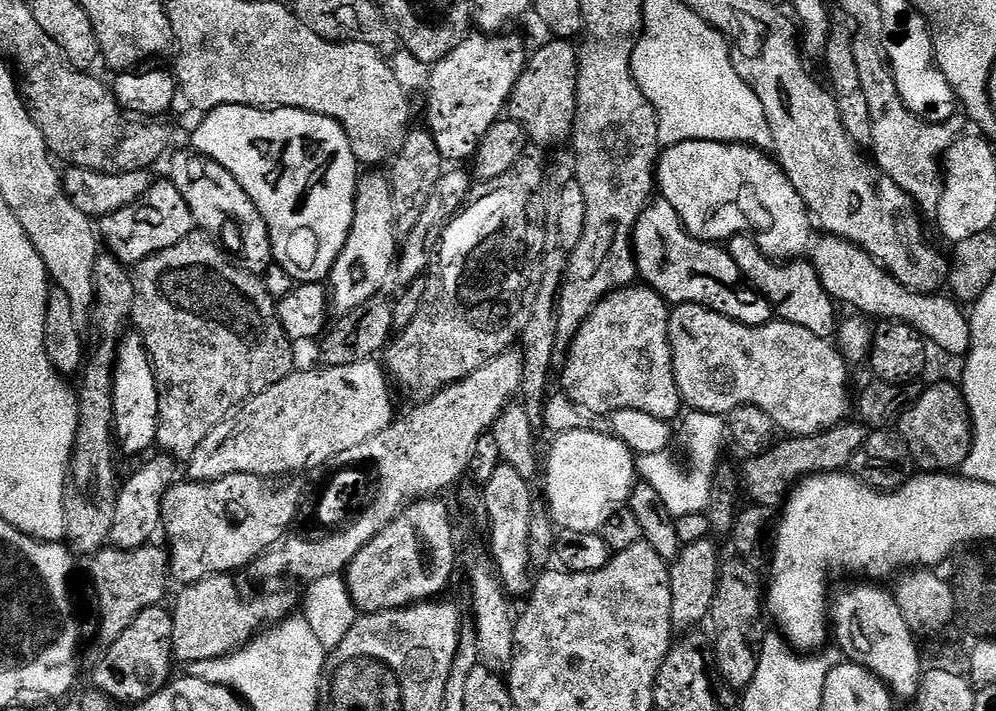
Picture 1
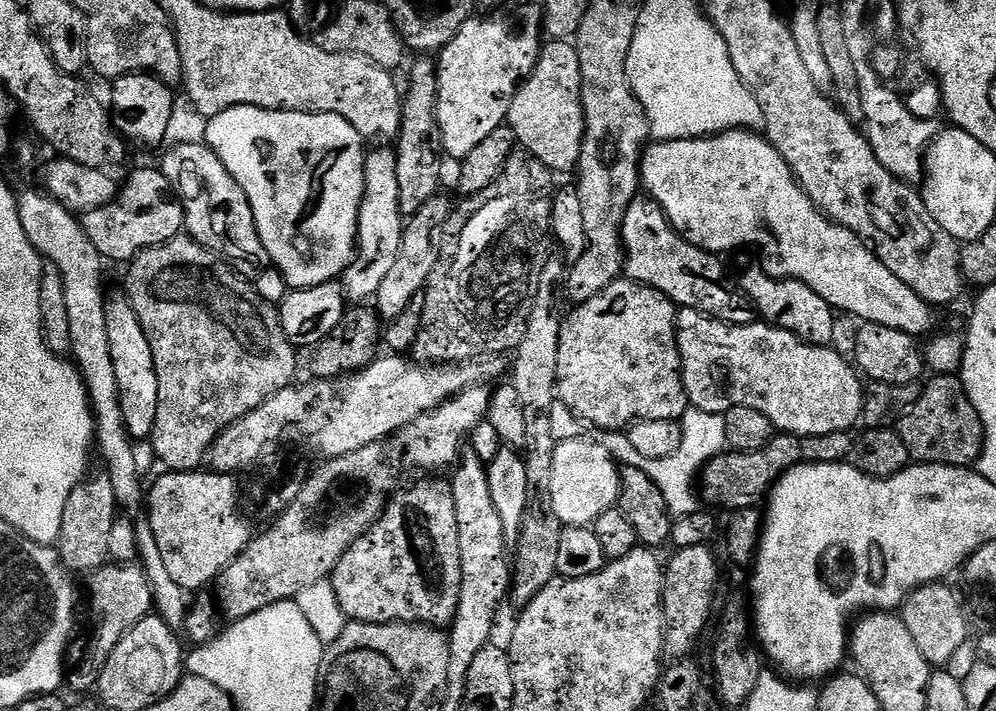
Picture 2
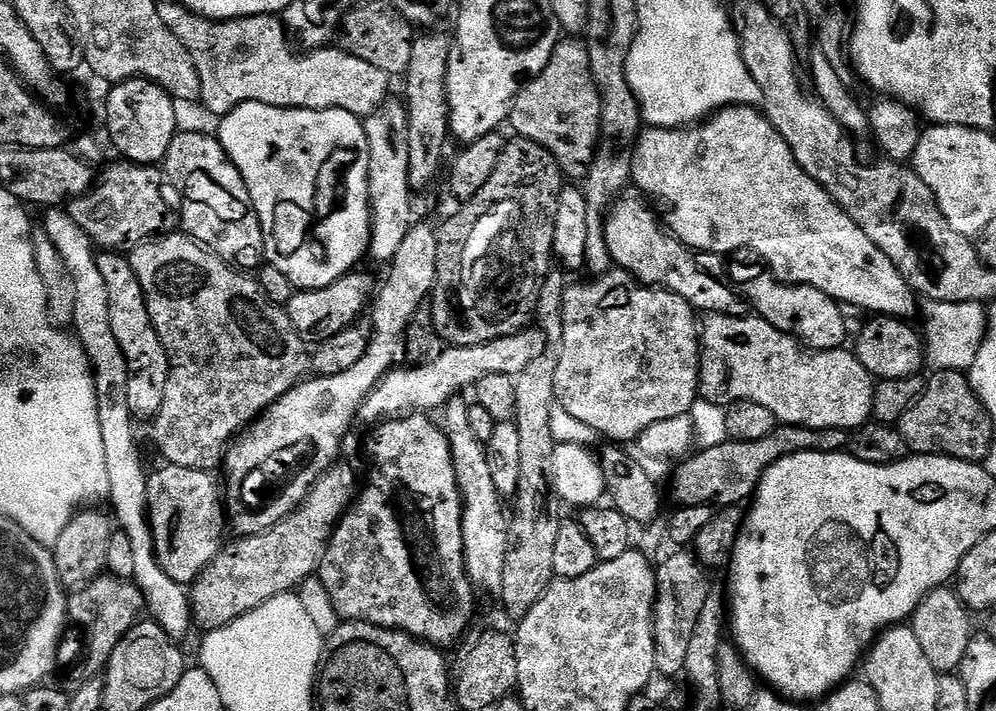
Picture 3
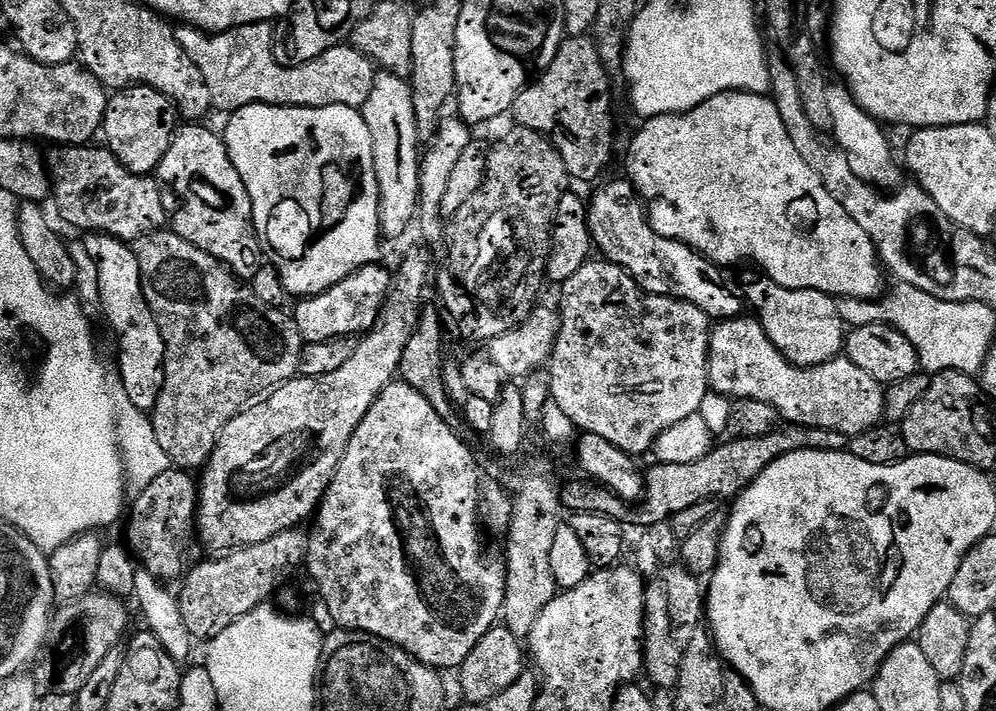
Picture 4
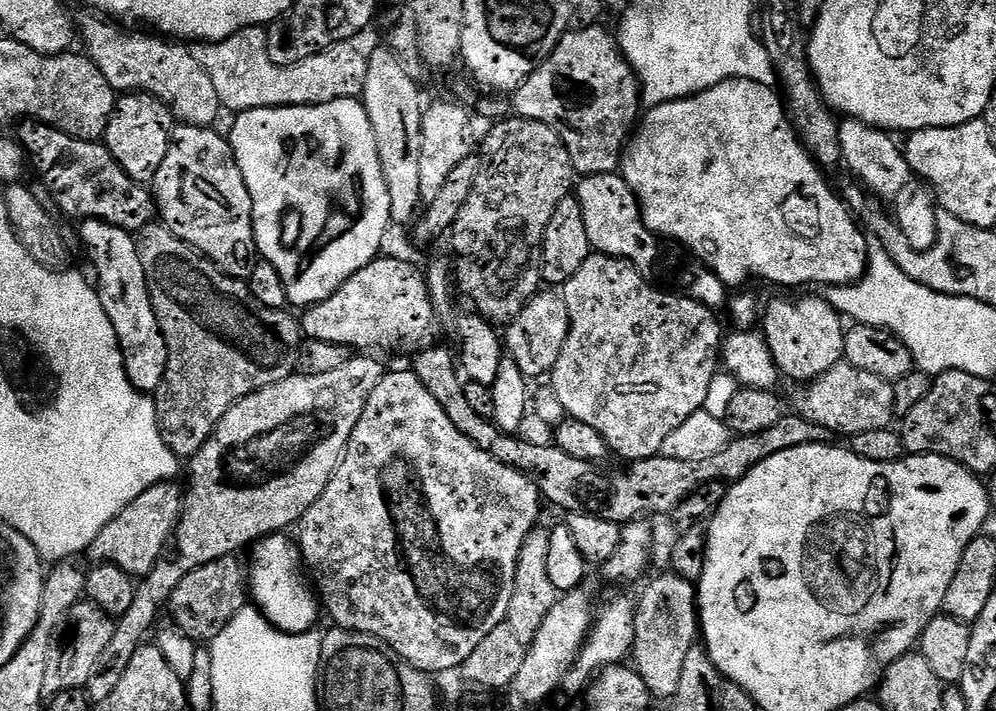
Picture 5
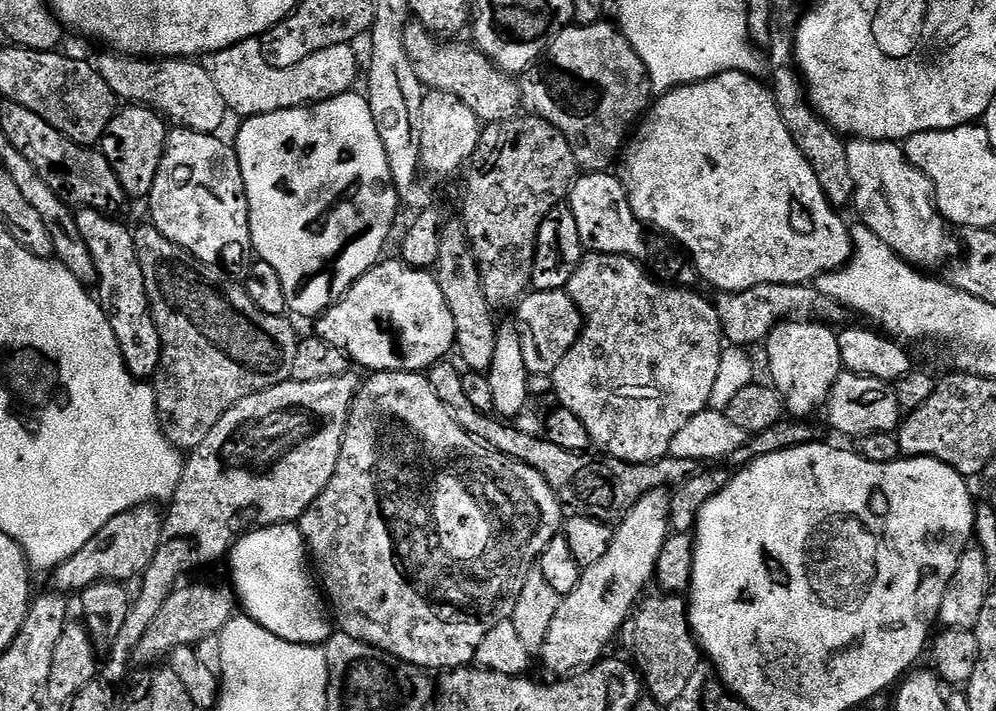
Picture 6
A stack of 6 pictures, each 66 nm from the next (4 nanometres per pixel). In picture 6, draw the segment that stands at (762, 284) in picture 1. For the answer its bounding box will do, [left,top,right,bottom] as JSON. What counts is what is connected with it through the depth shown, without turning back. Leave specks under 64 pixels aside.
[766,320,842,418]

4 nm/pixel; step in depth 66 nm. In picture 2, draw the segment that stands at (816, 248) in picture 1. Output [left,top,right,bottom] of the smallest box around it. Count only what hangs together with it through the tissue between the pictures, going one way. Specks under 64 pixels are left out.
[640,130,936,338]

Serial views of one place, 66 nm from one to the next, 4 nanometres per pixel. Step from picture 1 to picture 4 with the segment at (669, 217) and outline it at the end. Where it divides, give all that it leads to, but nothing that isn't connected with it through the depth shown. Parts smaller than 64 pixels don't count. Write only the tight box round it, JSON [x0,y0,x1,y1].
[587,179,745,320]

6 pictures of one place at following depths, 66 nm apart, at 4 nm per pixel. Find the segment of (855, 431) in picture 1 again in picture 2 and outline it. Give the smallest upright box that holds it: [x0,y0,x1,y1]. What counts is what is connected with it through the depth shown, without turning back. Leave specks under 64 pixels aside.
[698,432,853,513]

